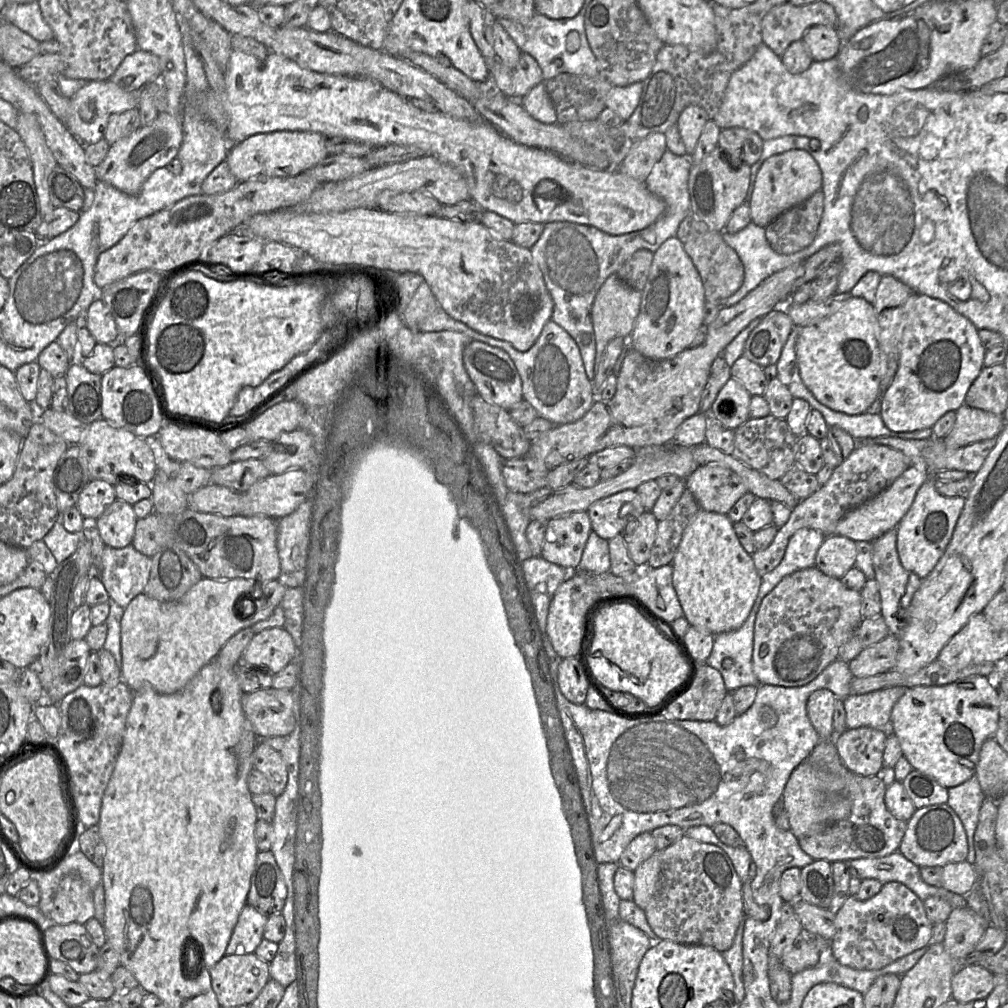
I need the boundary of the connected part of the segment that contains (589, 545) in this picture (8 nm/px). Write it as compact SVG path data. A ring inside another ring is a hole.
M591 532L582 552L577 570L584 573L605 574L610 571L608 540Z

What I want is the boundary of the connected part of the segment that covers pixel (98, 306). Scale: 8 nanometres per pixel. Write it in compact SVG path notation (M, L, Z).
M102 299L94 301L85 316L87 328L97 343L114 345L120 341L116 322Z

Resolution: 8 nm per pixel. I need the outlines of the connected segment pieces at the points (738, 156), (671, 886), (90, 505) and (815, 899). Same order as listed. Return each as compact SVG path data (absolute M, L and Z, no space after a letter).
M731 127L721 129L718 147L721 149L722 159L726 159L723 153L730 155L732 163L729 165L747 164L751 166L760 158L763 142L764 140L754 131L741 127Z
M683 835L661 851L661 870L655 892L644 909L656 936L679 944L728 950L744 917L742 883L721 848Z
M93 479L80 493L76 506L84 518L97 519L116 499L115 485Z
M815 860L800 869L799 898L817 906L828 909L833 896L833 877L831 863Z

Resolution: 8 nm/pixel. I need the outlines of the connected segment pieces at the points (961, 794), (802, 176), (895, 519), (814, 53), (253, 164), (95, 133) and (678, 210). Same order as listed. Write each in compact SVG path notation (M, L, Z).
M974 775L960 785L948 788L946 803L957 814L964 827L968 843L966 861L970 864L973 864L975 861L973 838L983 799L983 790Z
M791 149L767 158L758 170L749 202L751 221L766 227L789 208L802 203L822 188L822 173L815 159L805 150Z
M908 467L888 488L873 499L848 512L837 524L835 534L854 542L873 542L887 531L897 528L899 522L912 505L915 495L928 478L928 474L914 467Z
M827 25L812 26L805 32L802 41L814 61L824 61L836 57L843 44L836 27Z
M303 131L255 134L233 145L225 161L239 182L255 177L297 176L329 156L327 139L320 133Z
M108 80L89 81L70 99L66 127L84 146L95 144L102 138L110 117L116 113L138 107L139 91L124 91Z
M667 149L654 165L645 181L650 192L660 197L666 205L665 212L651 225L637 231L611 235L590 225L568 221L544 224L539 239L530 248L539 266L547 289L553 299L551 320L560 325L577 344L589 381L594 377L596 354L595 335L591 317L597 292L606 279L616 274L620 267L640 249L656 252L663 242L677 235L681 221L691 214L688 190L692 163L688 156L679 156Z

